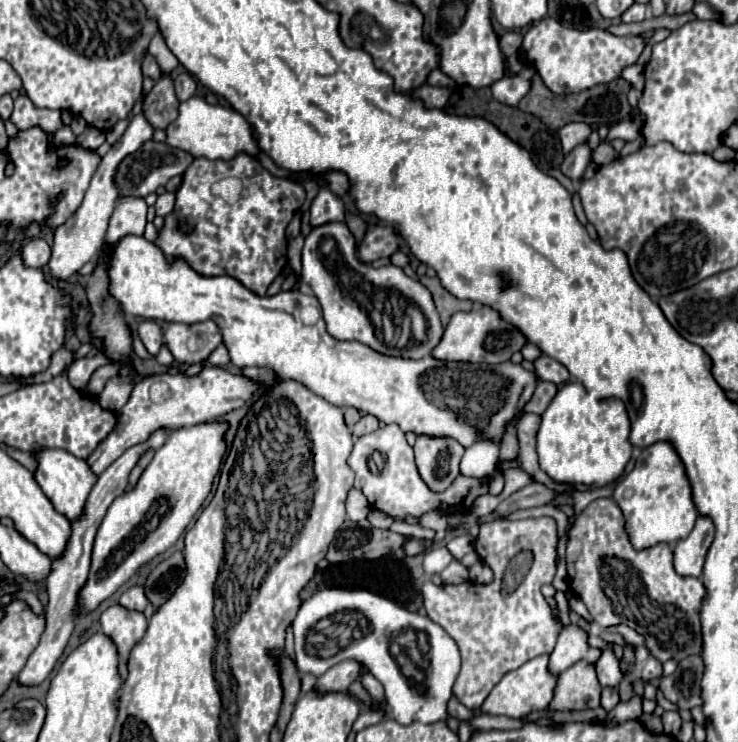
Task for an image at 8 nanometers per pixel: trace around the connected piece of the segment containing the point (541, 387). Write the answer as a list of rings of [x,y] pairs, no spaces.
[[[541,380],[541,382],[537,384],[531,400],[525,404],[525,413],[543,414],[545,408],[547,408],[547,406],[551,404],[551,400],[555,398],[555,394],[557,394],[557,386],[555,386],[553,382],[543,382],[543,380]]]

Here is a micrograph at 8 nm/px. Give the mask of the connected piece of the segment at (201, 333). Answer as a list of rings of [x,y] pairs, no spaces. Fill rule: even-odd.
[[[207,320],[199,324],[167,324],[165,346],[183,366],[205,362],[207,356],[221,344],[217,324]]]

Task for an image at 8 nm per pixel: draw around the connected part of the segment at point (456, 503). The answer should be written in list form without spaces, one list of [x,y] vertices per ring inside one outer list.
[[[385,424],[379,430],[357,438],[349,458],[349,466],[355,472],[355,488],[359,488],[367,496],[371,508],[399,518],[407,514],[423,516],[431,510],[439,510],[443,514],[467,514],[475,498],[489,492],[489,478],[469,478],[463,474],[459,474],[453,480],[453,486],[449,486],[449,490],[441,494],[429,490],[429,486],[425,486],[417,472],[413,448],[407,444],[405,434],[397,424]]]

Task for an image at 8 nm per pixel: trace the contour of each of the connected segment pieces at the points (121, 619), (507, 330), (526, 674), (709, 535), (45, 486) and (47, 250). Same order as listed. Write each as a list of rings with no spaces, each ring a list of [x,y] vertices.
[[[111,606],[101,616],[101,632],[113,640],[121,660],[129,658],[131,648],[143,638],[147,620],[141,612],[131,612],[123,606]]]
[[[481,308],[471,312],[455,312],[445,328],[441,344],[433,350],[437,360],[461,360],[461,362],[485,362],[501,364],[507,362],[513,352],[519,352],[527,344],[527,338],[509,322],[505,322],[493,308]]]
[[[543,654],[543,656],[537,656],[529,662],[525,662],[517,670],[507,672],[501,678],[501,682],[489,692],[485,702],[481,704],[481,712],[483,714],[501,714],[501,716],[509,716],[509,718],[525,718],[531,712],[545,710],[553,698],[553,688],[557,682],[557,676],[553,676],[547,670],[547,660],[549,660],[549,656]]]
[[[699,516],[691,534],[673,546],[675,572],[681,576],[701,576],[705,554],[713,542],[715,526],[707,516]]]
[[[39,450],[35,452],[35,458],[39,460],[39,468],[35,472],[35,480],[39,482],[41,490],[47,494],[47,498],[53,502],[55,510],[67,516],[69,520],[81,518],[85,510],[85,502],[89,498],[89,490],[97,482],[97,474],[89,468],[89,464],[81,458],[75,458],[73,454],[65,450]]]
[[[33,238],[33,240],[29,240],[25,244],[21,256],[23,256],[25,266],[45,268],[47,262],[49,262],[49,258],[51,258],[51,246],[45,240],[41,240],[41,238]]]

